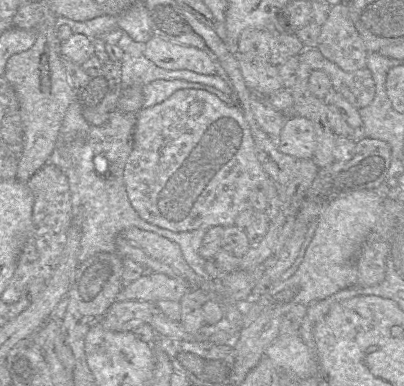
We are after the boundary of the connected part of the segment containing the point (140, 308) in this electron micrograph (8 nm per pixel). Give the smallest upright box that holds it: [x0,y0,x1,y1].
[101,300,155,332]

